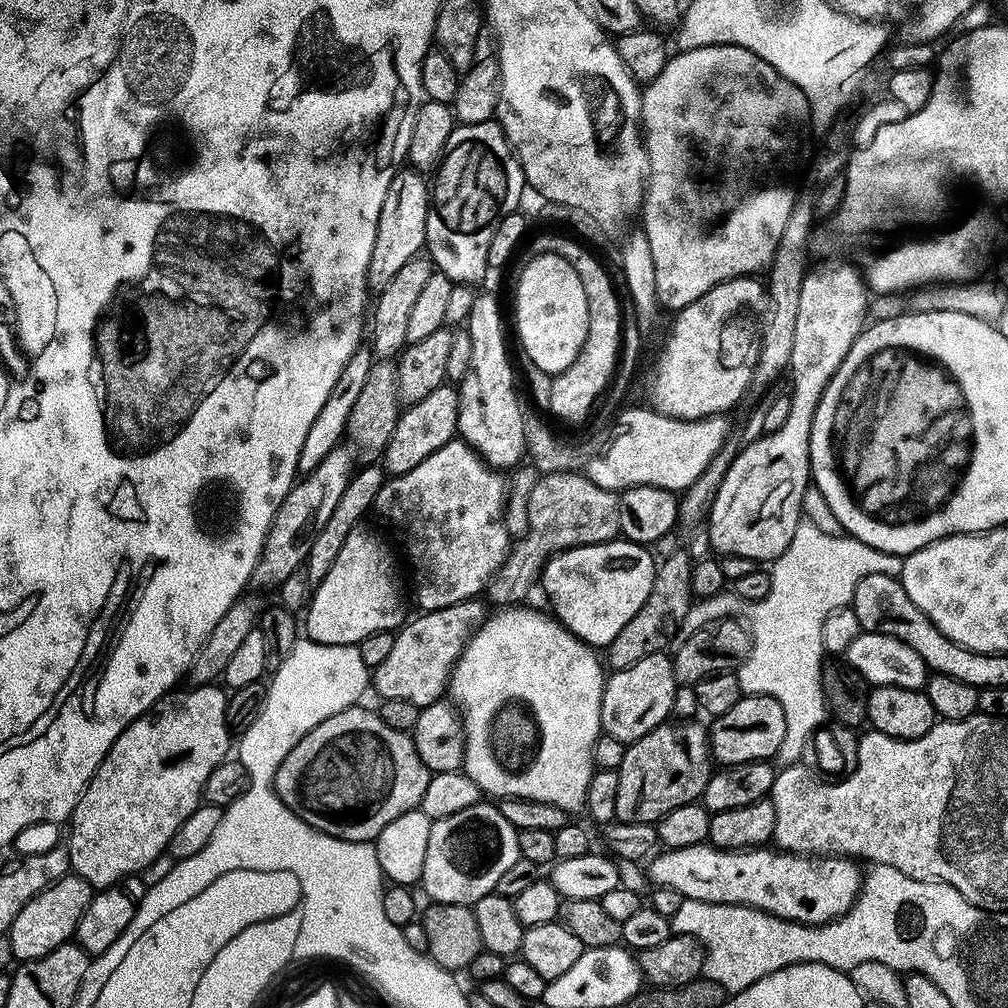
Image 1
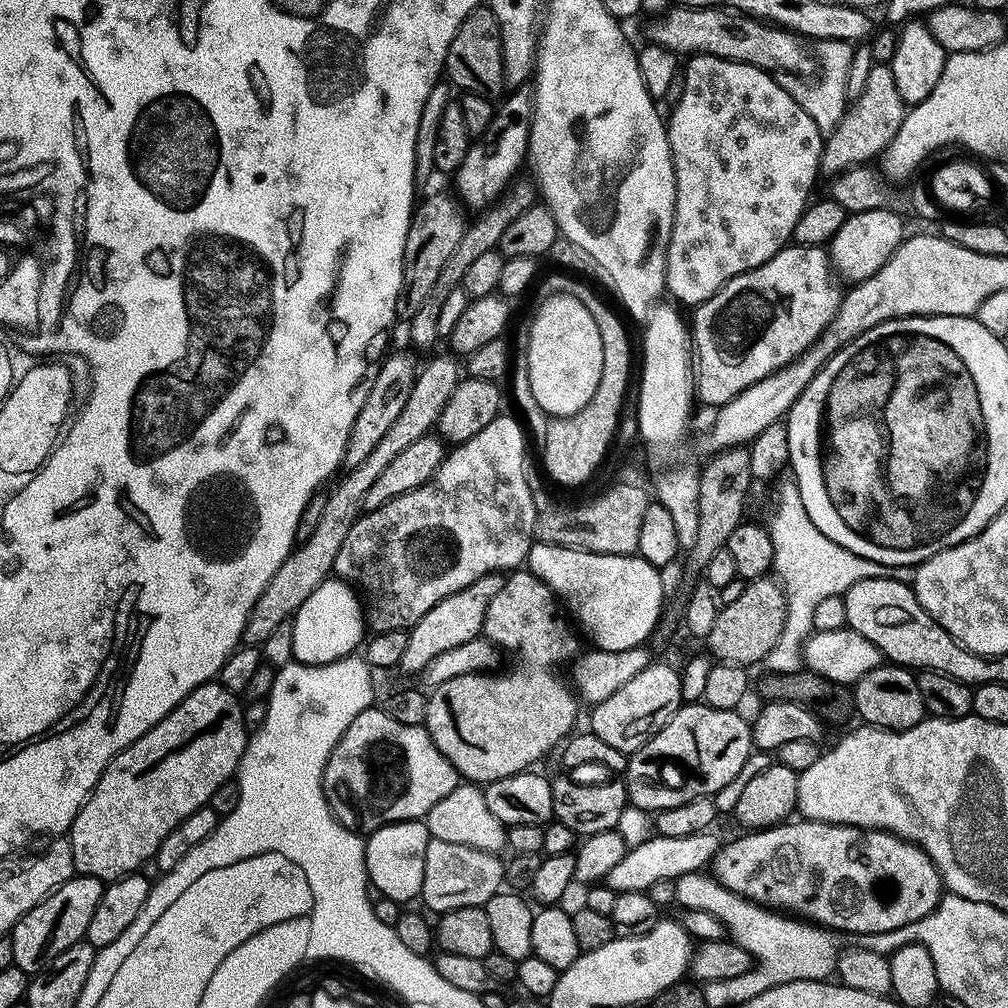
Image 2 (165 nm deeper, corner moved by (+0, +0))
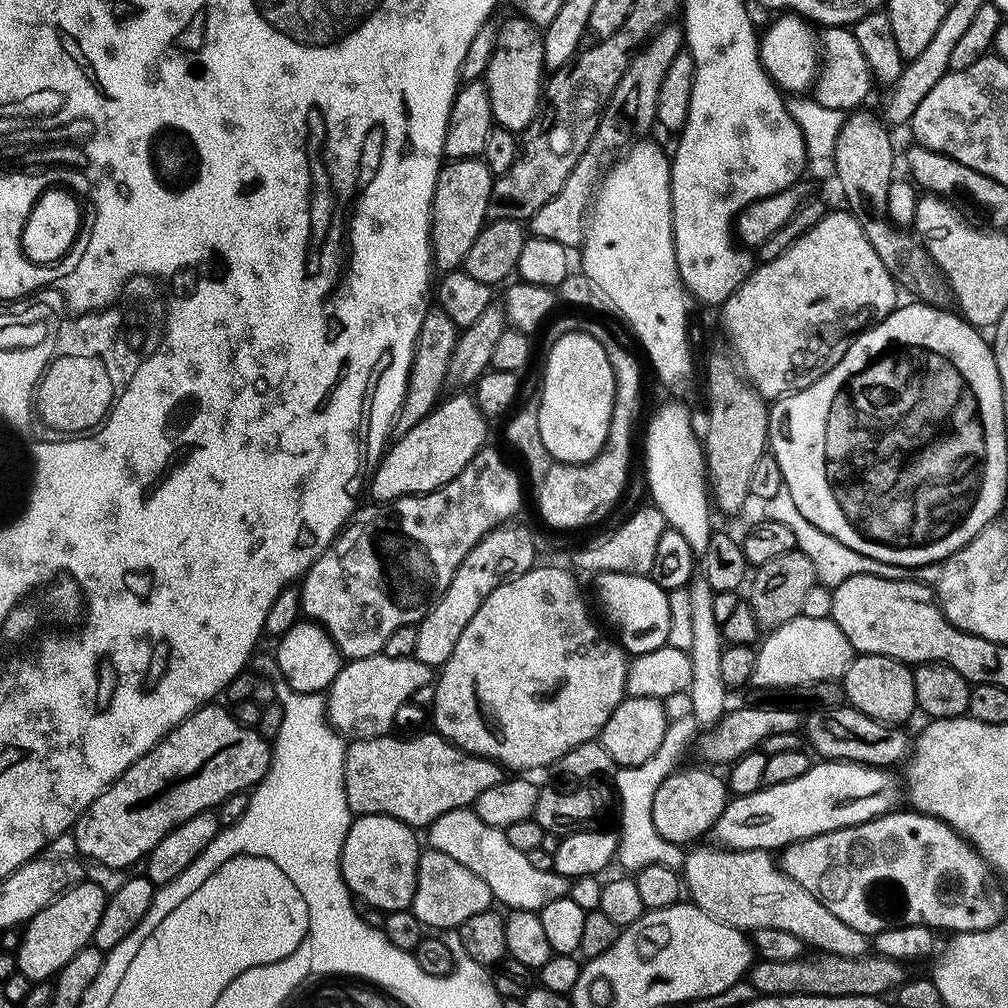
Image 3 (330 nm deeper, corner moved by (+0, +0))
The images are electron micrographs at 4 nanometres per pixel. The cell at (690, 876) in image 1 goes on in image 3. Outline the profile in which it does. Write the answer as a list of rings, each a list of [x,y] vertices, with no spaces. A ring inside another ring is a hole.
[[[893,810],[858,826],[839,828],[789,844],[779,853],[780,870],[794,878],[802,890],[810,890],[830,914],[842,918],[846,926],[869,938],[903,924],[927,924],[933,930],[952,928],[953,933],[993,928],[1006,914],[1006,888],[992,867],[981,858],[976,847],[946,822],[915,810],[900,811]]]

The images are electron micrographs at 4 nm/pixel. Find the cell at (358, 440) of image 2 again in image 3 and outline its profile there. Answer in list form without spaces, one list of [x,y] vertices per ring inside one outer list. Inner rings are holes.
[[[439,306],[429,307],[428,313],[422,318],[422,326],[418,330],[404,401],[398,410],[396,421],[392,423],[393,437],[410,434],[410,430],[414,430],[414,426],[418,426],[418,422],[422,422],[422,418],[426,418],[440,403],[442,399],[440,391],[448,384],[450,354],[454,354],[457,335],[456,324],[450,320],[446,310],[442,310]]]

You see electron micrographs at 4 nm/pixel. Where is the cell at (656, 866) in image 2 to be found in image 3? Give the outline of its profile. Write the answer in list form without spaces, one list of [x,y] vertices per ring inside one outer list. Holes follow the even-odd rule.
[[[824,760],[808,767],[806,774],[794,778],[790,782],[770,784],[758,789],[754,794],[732,796],[726,810],[722,810],[722,818],[714,822],[710,833],[711,839],[719,847],[732,850],[762,850],[775,853],[789,844],[805,840],[818,834],[833,832],[839,828],[858,826],[875,816],[884,816],[897,807],[896,799],[901,799],[902,784],[895,780],[891,771],[867,764],[849,764],[846,760]]]

